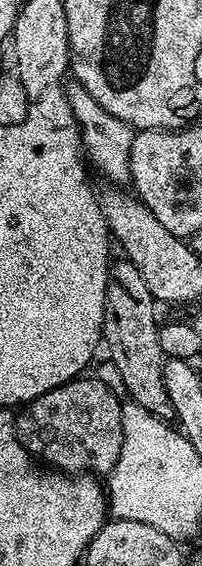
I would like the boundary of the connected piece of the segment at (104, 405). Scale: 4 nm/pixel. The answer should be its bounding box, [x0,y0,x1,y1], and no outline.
[16,377,123,477]

